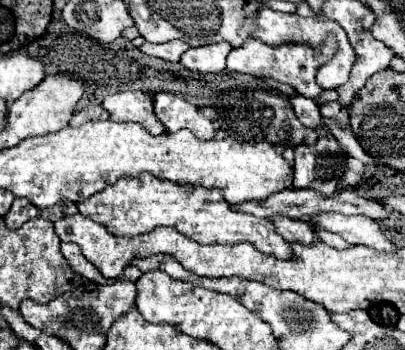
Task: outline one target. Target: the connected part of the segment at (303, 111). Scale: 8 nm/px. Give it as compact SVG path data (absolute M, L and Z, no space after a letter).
M296 95L294 99L290 99L290 103L292 103L294 111L296 111L296 117L298 117L306 127L312 127L312 129L322 127L324 133L330 133L330 127L326 127L324 121L322 121L322 115L320 115L320 109L318 109L316 101L306 99L306 97L302 97L302 95Z

